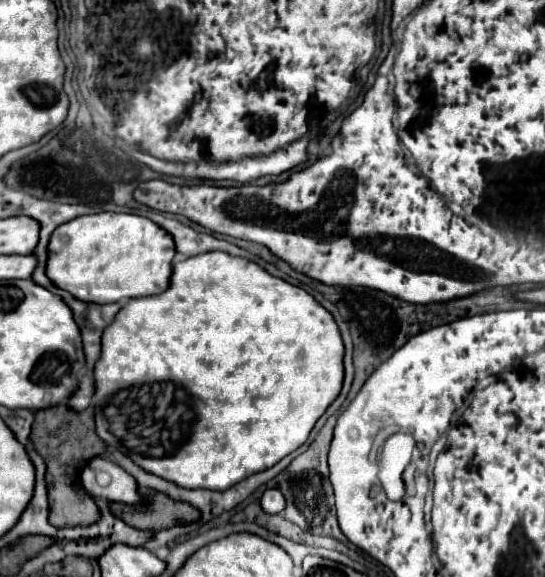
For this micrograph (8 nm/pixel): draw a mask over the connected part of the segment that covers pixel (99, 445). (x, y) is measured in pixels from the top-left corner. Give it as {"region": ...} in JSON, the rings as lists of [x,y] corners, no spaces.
{"region":[[[66,405],[42,409],[34,417],[30,439],[34,443],[34,449],[46,461],[46,485],[50,501],[48,521],[54,527],[76,527],[94,523],[100,517],[98,507],[86,493],[86,489],[82,489],[80,475],[76,475],[92,457],[98,457],[106,451],[106,445],[94,431],[94,409],[88,407],[82,413],[76,413]]]}

